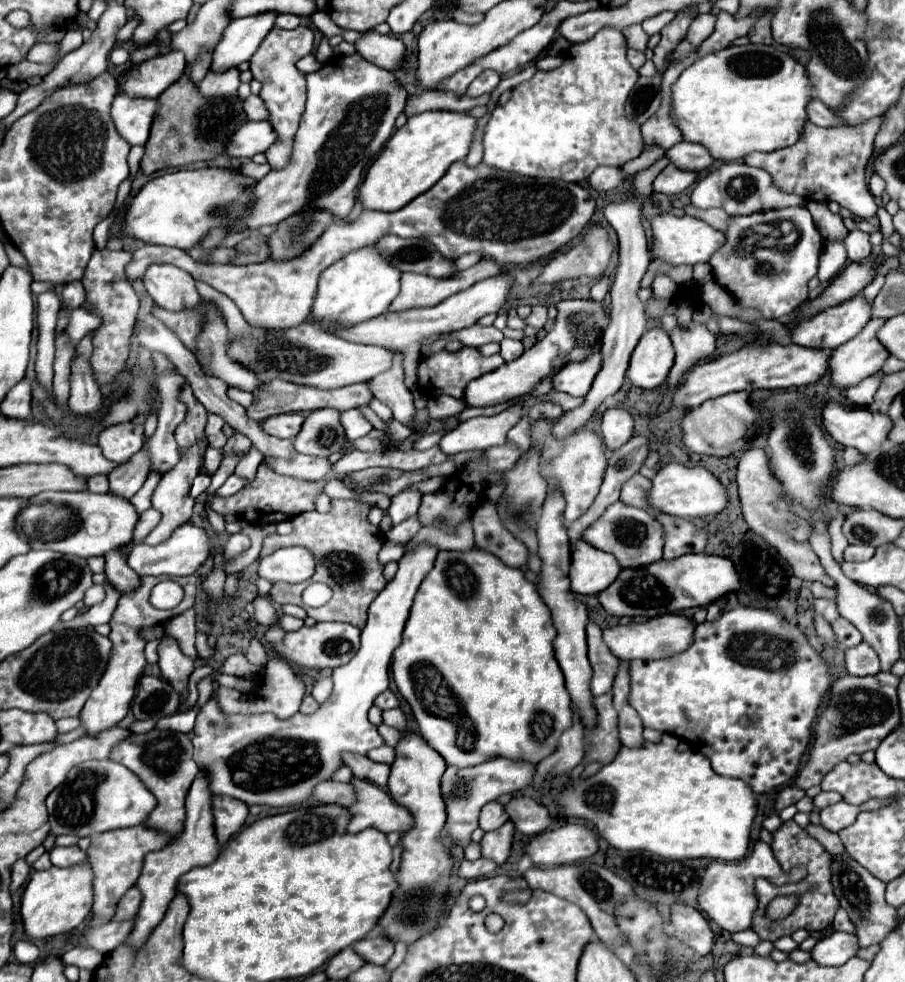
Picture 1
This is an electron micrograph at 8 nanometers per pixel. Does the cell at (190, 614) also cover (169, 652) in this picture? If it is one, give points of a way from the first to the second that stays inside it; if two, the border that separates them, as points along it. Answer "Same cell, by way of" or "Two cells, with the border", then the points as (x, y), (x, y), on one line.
Two cells, with the border (168, 637), (175, 638), (178, 641), (178, 644), (180, 645), (180, 650), (186, 656), (195, 661)

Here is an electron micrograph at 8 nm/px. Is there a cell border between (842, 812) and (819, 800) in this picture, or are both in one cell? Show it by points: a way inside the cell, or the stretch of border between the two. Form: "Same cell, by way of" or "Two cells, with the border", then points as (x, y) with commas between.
Two cells, with the border (820, 810), (823, 810), (828, 806), (832, 806), (832, 804), (838, 804), (838, 802), (841, 802), (843, 799)

